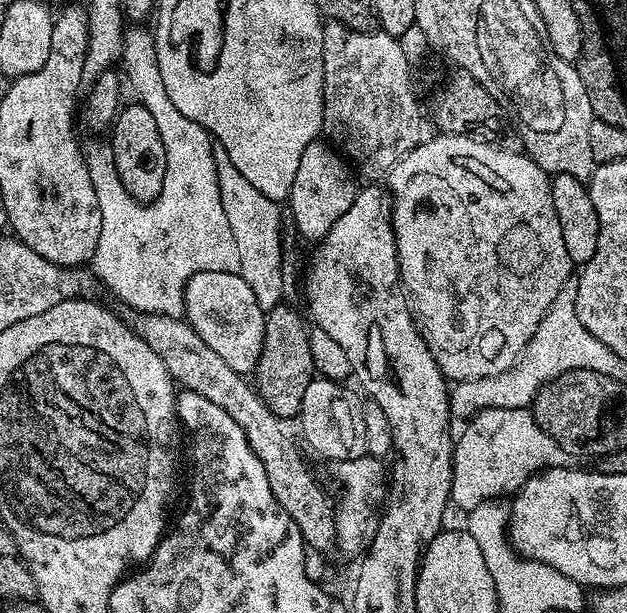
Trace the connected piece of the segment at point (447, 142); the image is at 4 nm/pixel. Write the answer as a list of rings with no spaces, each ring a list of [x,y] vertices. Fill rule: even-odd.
[[[434,135],[431,141],[423,140],[415,149],[404,154],[388,174],[388,193],[392,198],[389,206],[390,222],[394,225],[398,276],[410,312],[414,314],[414,324],[418,326],[428,351],[432,351],[440,371],[450,383],[498,377],[512,368],[518,362],[518,356],[522,354],[524,347],[528,347],[532,335],[536,335],[536,327],[540,327],[540,319],[544,319],[548,307],[552,307],[552,299],[560,295],[560,287],[564,287],[564,283],[568,283],[572,276],[572,263],[568,259],[568,250],[564,247],[560,219],[556,219],[556,207],[552,207],[551,178],[525,152],[517,152],[513,153],[510,147],[479,141],[477,137]]]

